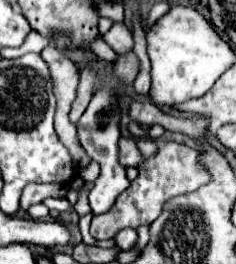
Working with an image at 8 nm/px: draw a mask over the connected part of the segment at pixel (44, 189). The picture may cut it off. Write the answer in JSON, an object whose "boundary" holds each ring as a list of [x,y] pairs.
{"boundary":[[[30,182],[24,186],[22,190],[22,200],[20,200],[20,206],[24,210],[28,210],[32,204],[38,204],[42,202],[44,198],[48,196],[60,196],[64,198],[68,194],[68,186],[64,184],[56,184],[56,182],[50,182],[50,184],[40,184],[40,182]]]}

